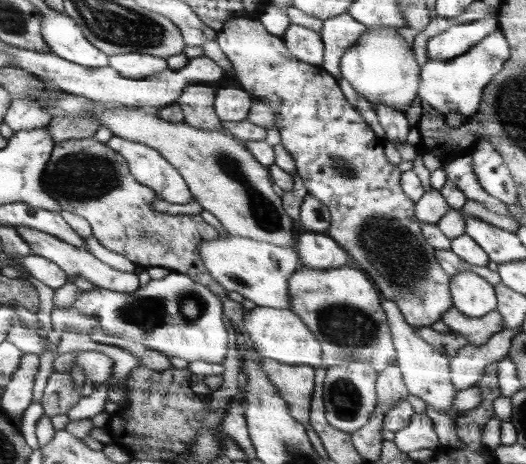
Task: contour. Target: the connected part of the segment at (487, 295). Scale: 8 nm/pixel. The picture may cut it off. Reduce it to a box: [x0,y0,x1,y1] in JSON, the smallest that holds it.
[450,270,498,317]

